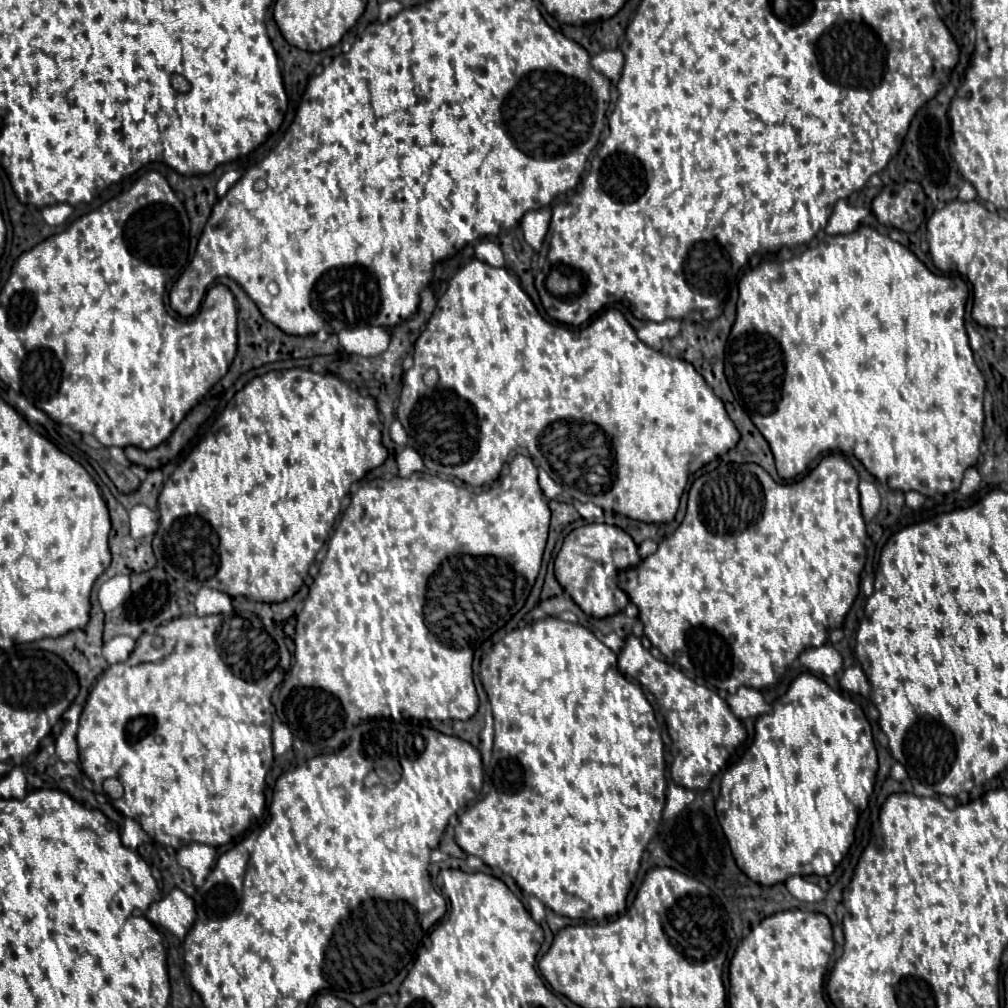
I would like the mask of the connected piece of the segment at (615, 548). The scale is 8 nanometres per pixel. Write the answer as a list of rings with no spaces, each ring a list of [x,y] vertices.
[[[585,524],[565,536],[555,558],[555,578],[585,614],[605,618],[621,612],[629,602],[627,594],[615,582],[617,570],[637,566],[639,560],[637,546],[625,530],[609,524]]]

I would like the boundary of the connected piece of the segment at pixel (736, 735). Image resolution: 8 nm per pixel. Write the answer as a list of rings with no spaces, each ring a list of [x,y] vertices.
[[[635,636],[625,638],[625,645],[618,654],[618,661],[619,670],[647,686],[659,704],[659,712],[665,718],[667,732],[673,742],[673,782],[689,790],[701,790],[709,786],[713,776],[733,758],[737,748],[747,738],[743,724],[731,714],[727,702],[719,698],[719,694],[687,678],[680,668],[655,658],[649,650],[643,648],[641,639]]]

